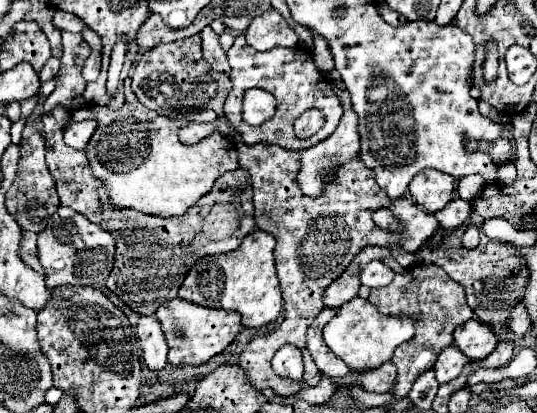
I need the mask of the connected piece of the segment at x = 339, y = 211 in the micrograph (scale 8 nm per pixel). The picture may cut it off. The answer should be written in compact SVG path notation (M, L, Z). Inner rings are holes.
M257 143L257 145L237 145L237 159L239 167L245 169L251 177L253 185L253 205L255 205L255 223L259 229L271 233L277 239L275 247L275 263L277 263L277 277L283 289L285 301L285 319L277 331L269 335L253 337L247 343L247 349L237 353L235 363L245 371L249 383L265 389L271 387L277 395L291 395L299 391L299 383L291 383L281 379L271 369L271 359L275 351L287 343L297 345L303 353L305 363L305 383L317 385L321 379L319 369L315 367L309 351L305 349L305 331L317 317L317 313L325 307L321 301L323 289L337 279L351 259L367 245L387 247L391 243L399 243L405 251L415 253L439 227L433 213L425 213L415 205L387 205L389 199L385 191L375 183L375 175L363 167L361 159L351 159L339 171L335 171L331 183L323 191L321 197L309 199L303 197L295 175L299 171L299 159L295 151L287 151L277 145ZM381 207L389 207L395 217L401 219L401 233L385 231L373 223L373 213Z

